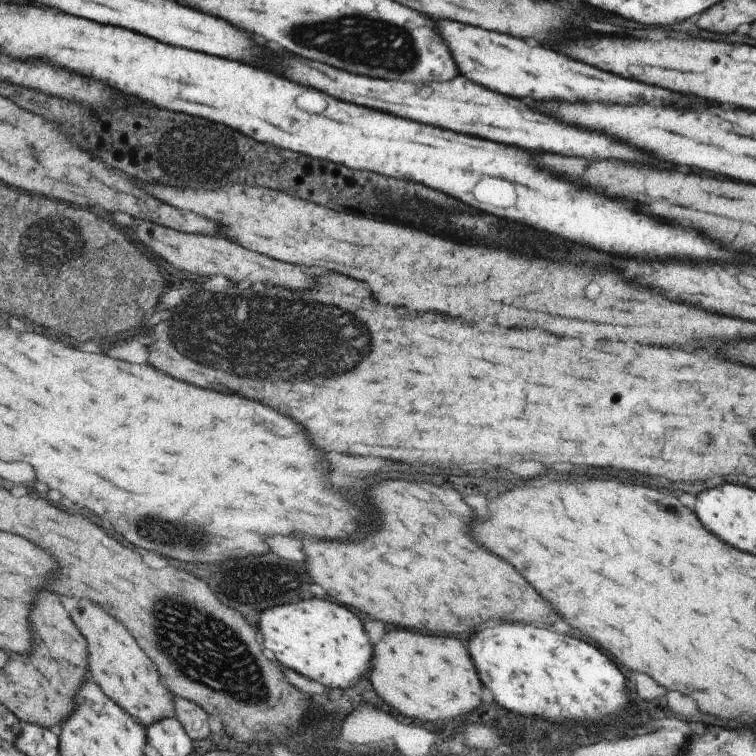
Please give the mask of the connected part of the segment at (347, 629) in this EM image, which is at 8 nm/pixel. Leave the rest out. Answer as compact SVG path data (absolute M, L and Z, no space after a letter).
M311 598L291 606L269 608L259 616L259 632L263 636L263 646L273 652L283 668L321 682L323 686L349 688L369 672L373 650L361 620L347 608L327 600Z

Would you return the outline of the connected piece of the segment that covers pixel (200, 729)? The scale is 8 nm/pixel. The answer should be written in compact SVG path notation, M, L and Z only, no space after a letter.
M173 695L172 717L181 724L183 732L191 740L205 740L209 738L209 726L207 725L207 713L199 706L191 704L187 699Z

